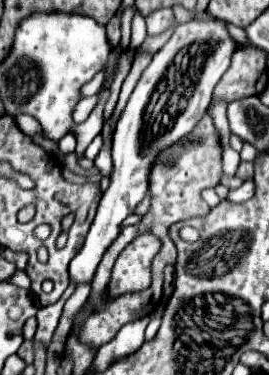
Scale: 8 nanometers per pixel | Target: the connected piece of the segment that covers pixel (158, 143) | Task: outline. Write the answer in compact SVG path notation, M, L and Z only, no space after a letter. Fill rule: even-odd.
M209 18L177 26L169 42L153 56L153 62L141 74L141 80L137 82L129 104L117 122L111 152L111 184L101 196L85 246L69 264L71 282L81 284L93 280L103 252L119 236L119 224L133 214L135 206L147 194L147 170L151 170L151 160L155 160L155 154L159 154L163 146L171 146L171 142L177 142L183 138L183 134L193 130L195 122L199 122L199 118L205 114L213 88L227 72L231 56L237 48L239 44L229 34L225 22L219 18Z

